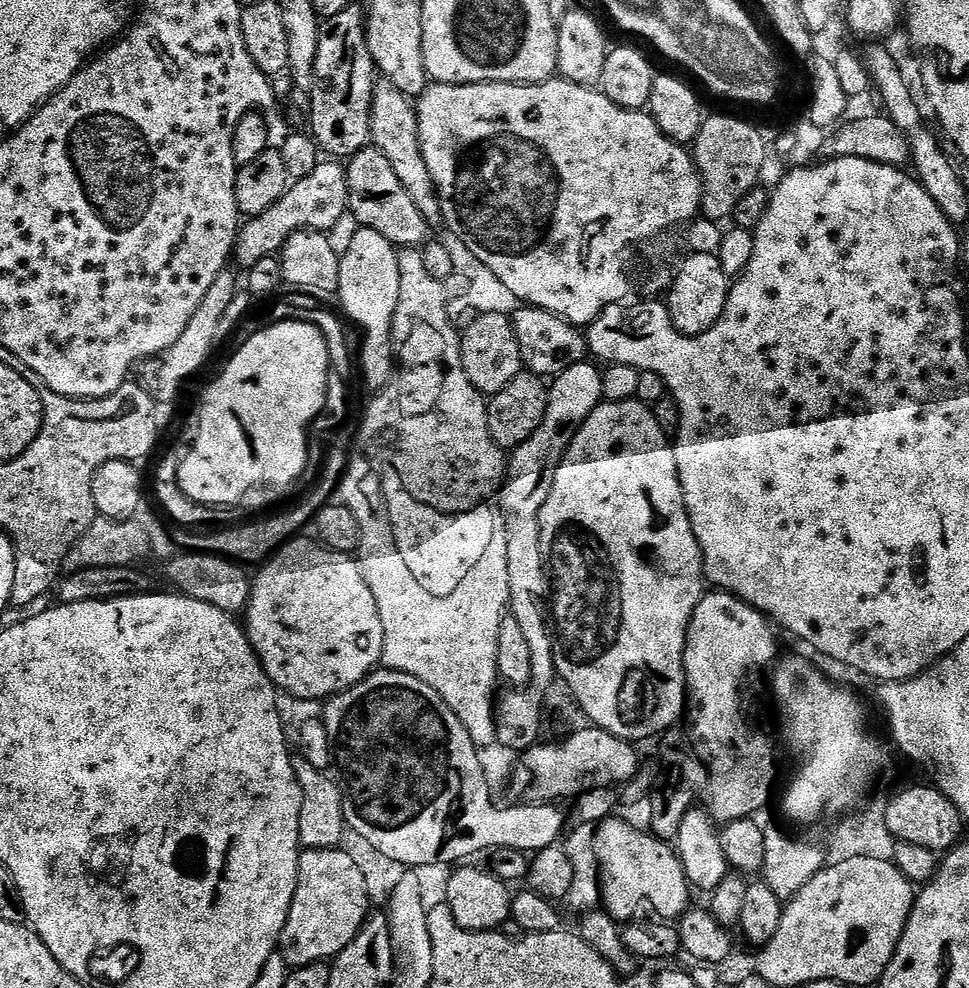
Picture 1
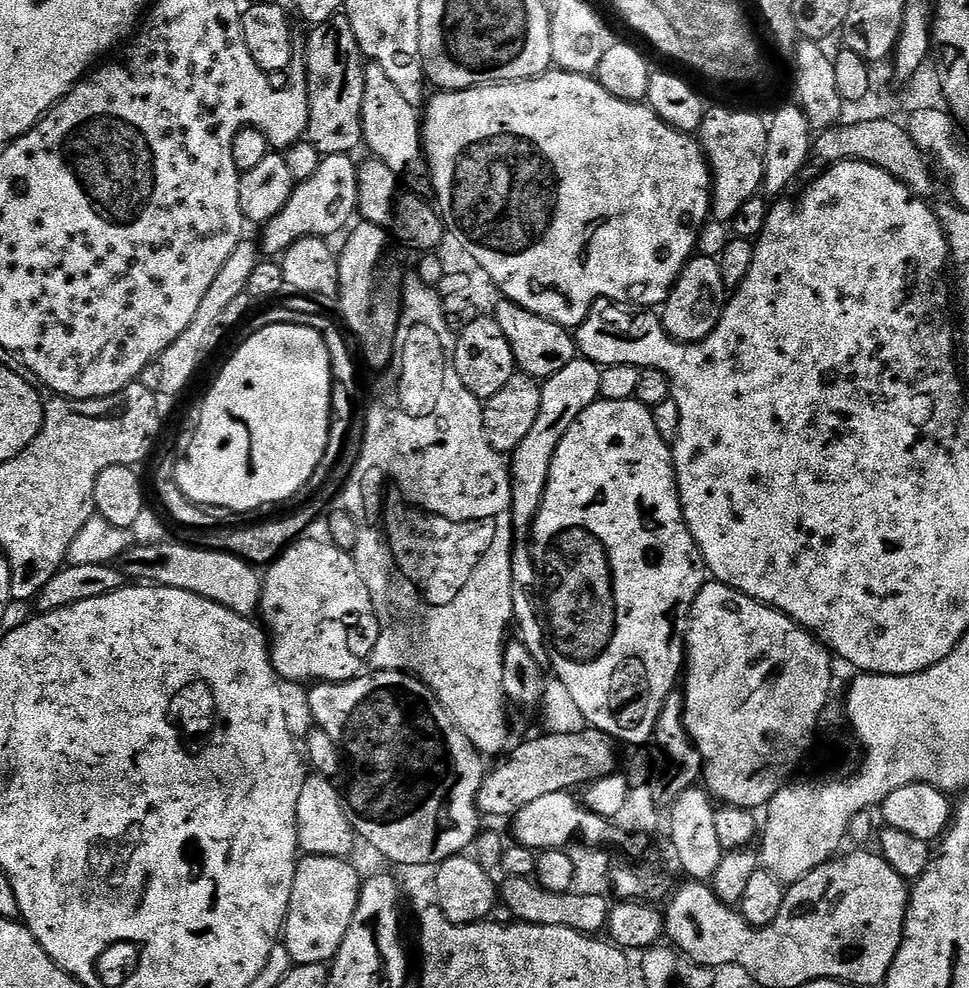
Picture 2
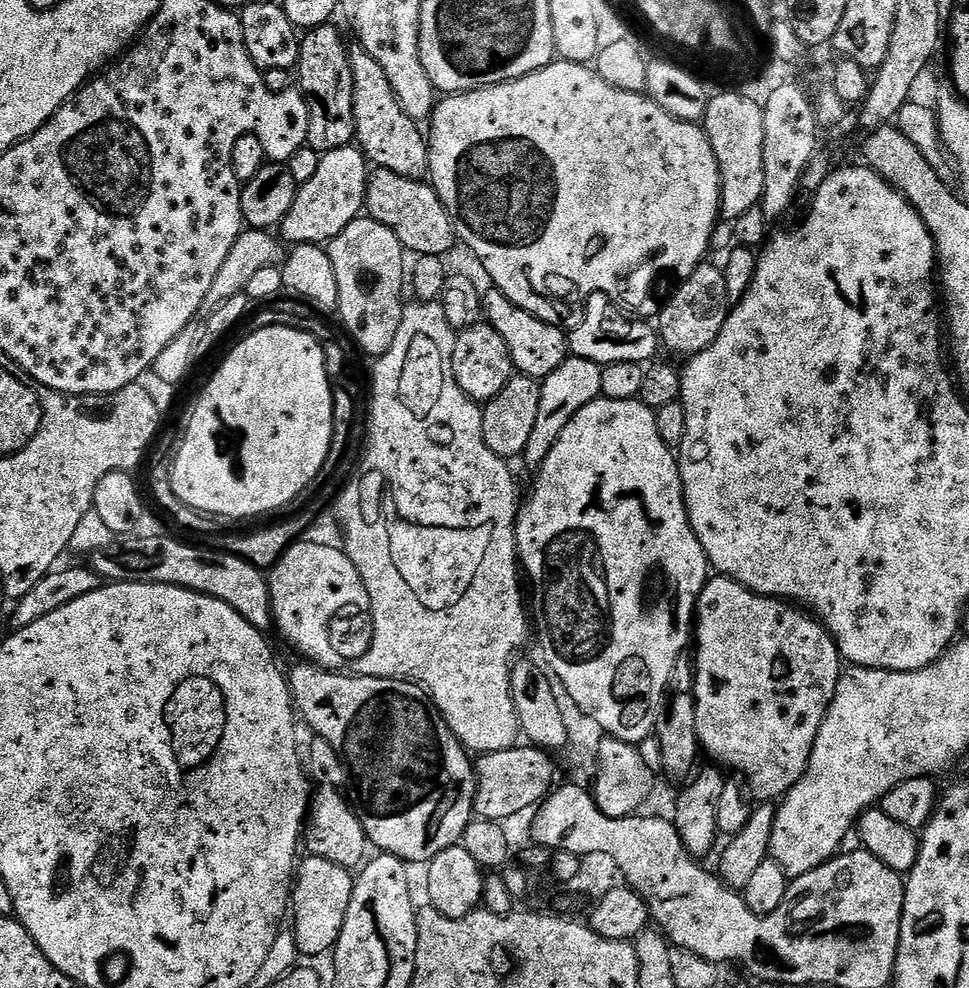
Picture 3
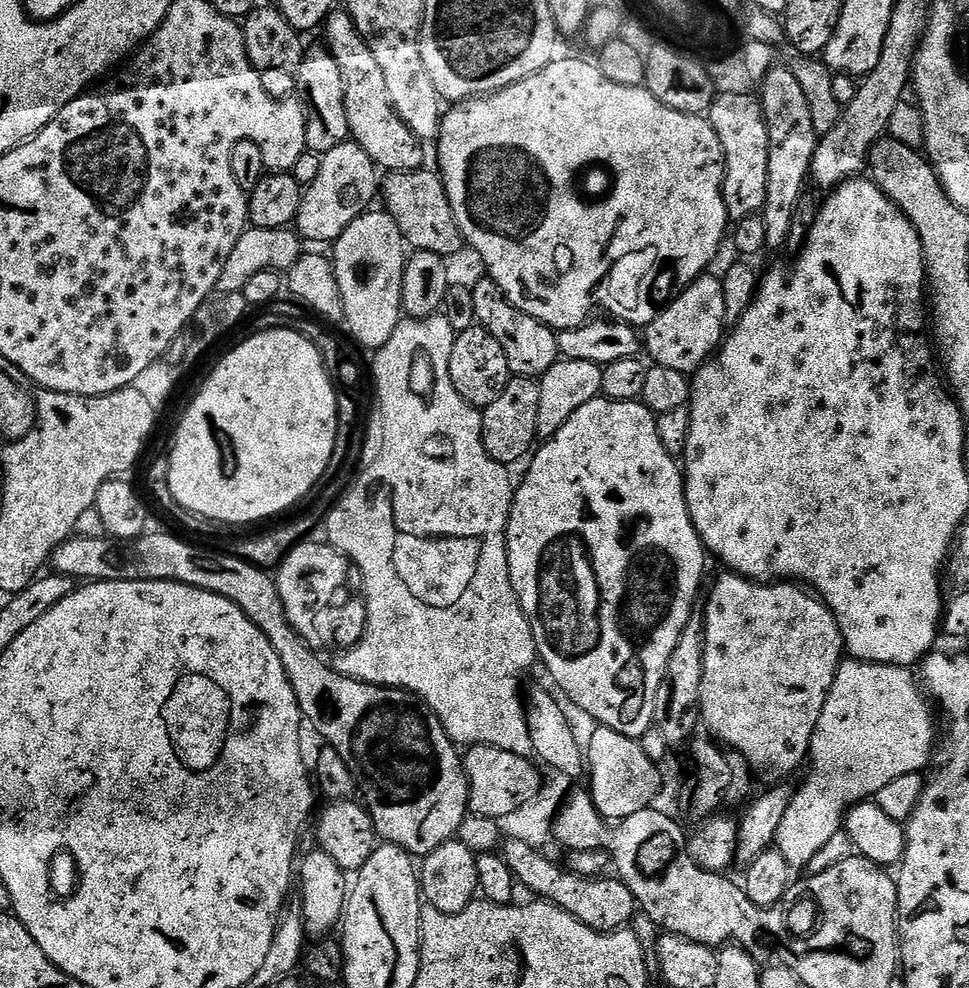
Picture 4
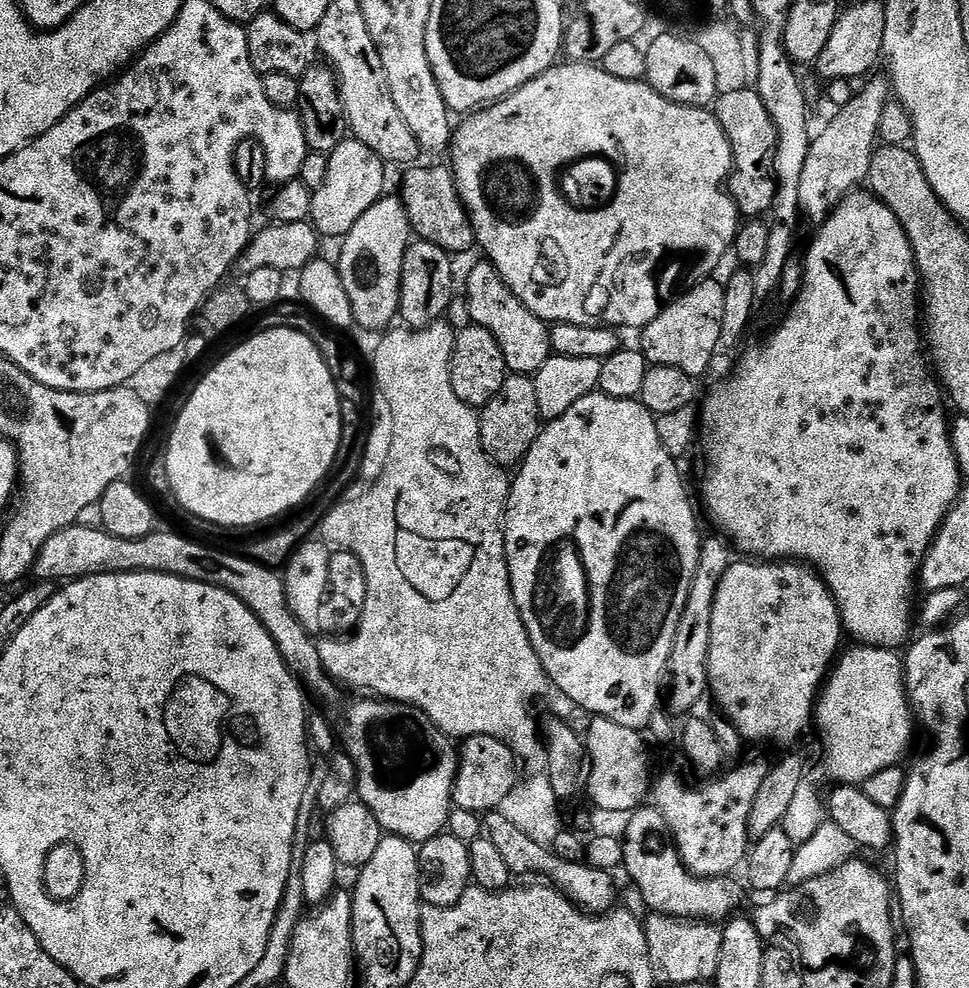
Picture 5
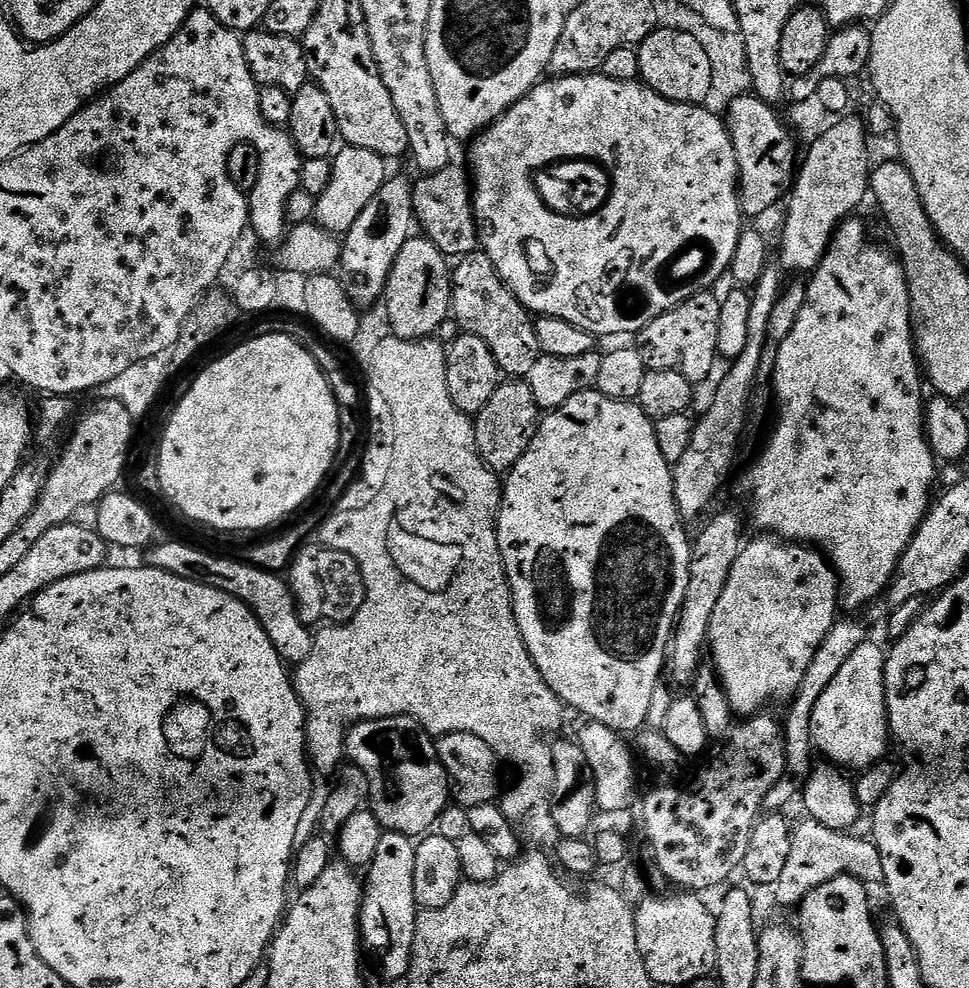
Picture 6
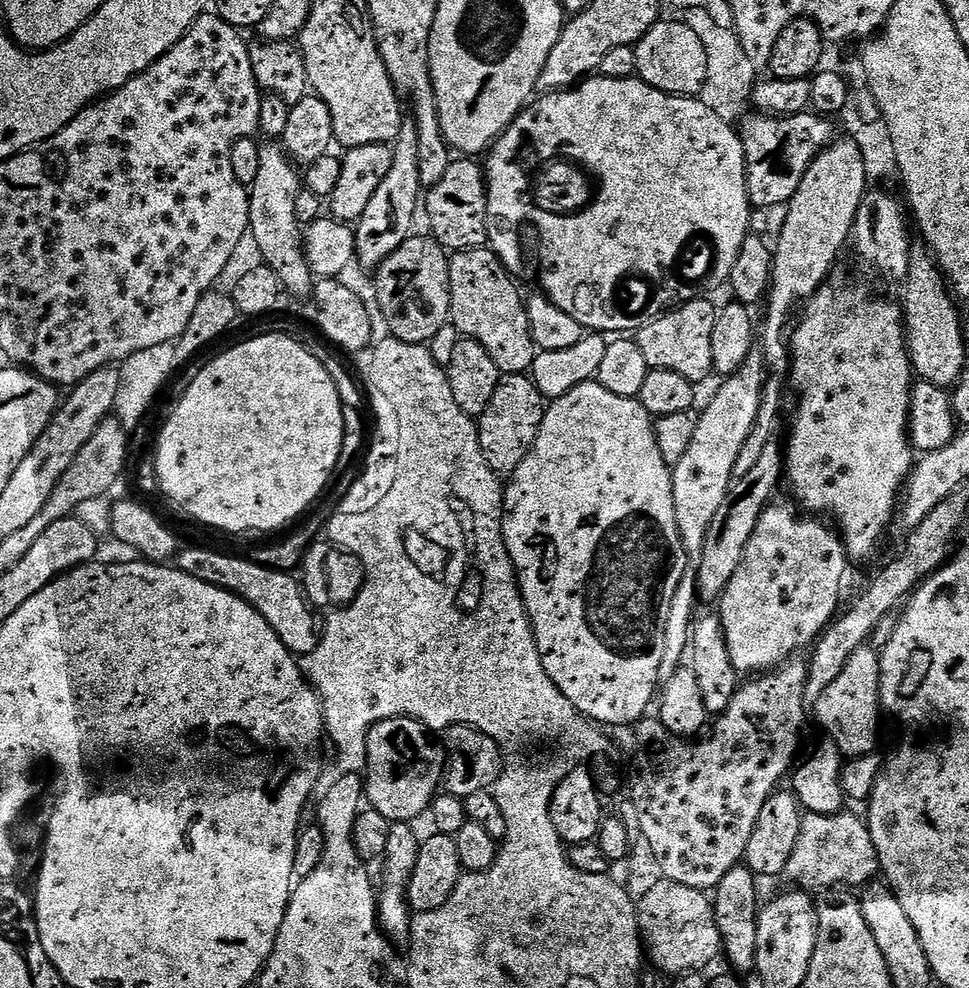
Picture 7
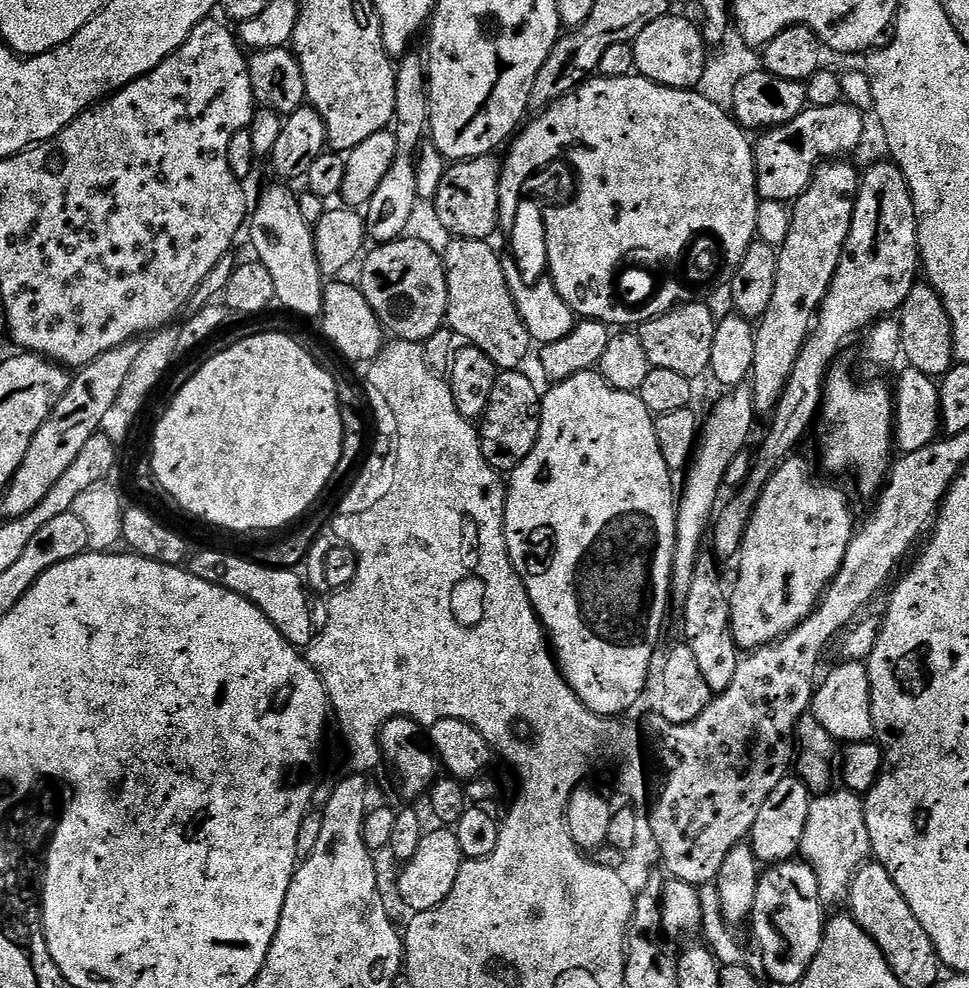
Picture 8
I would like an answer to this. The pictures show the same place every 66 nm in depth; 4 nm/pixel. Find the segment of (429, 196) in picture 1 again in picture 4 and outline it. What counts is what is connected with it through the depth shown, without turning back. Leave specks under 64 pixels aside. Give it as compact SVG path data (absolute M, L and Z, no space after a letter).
M344 10L333 11L323 25L323 32L328 39L327 51L338 62L344 80L348 131L351 139L356 139L355 147L363 155L365 152L377 164L373 165L385 173L421 171L425 167L425 145L412 133L410 126L398 118L390 102L390 89L386 87L382 69L378 67L374 54L370 54L370 46L366 46L362 34L358 34L358 26L354 26L352 17Z

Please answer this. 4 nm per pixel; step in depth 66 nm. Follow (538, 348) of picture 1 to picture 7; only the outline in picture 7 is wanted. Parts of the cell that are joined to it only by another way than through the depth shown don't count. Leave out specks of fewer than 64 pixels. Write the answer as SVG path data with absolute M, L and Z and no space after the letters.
M488 246L471 248L465 252L452 252L448 269L450 270L450 306L452 307L451 327L456 327L461 337L477 340L479 344L486 346L486 354L494 358L494 366L498 366L501 373L527 373L531 369L538 349L530 334L528 306L525 297L523 295L520 297L520 292L512 281L513 273L505 268L504 263Z

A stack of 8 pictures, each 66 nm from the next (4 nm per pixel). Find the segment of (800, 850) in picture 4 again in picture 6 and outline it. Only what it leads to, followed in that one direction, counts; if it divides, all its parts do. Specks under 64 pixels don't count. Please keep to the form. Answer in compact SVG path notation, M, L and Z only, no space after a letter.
M873 642L858 646L858 650L846 661L826 692L820 696L813 712L812 742L825 752L832 764L849 770L868 770L881 763L887 756L890 740L889 685L886 683L886 652Z

